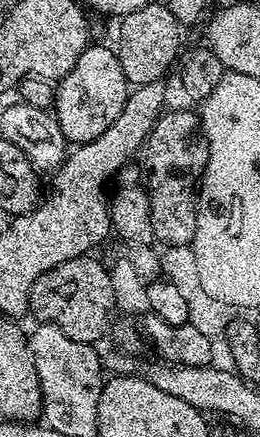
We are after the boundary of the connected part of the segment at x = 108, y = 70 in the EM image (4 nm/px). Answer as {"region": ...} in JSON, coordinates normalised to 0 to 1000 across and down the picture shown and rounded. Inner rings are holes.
{"region":[[[346,101],[208,208],[200,259],[223,272],[258,327],[312,330],[369,320],[462,265],[485,236],[492,190],[462,156],[462,137],[435,112]]]}

